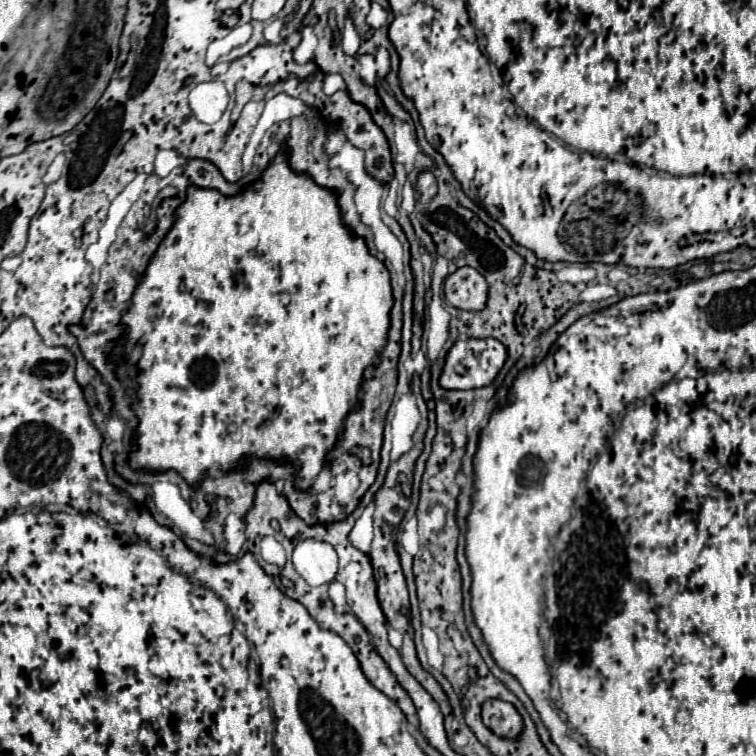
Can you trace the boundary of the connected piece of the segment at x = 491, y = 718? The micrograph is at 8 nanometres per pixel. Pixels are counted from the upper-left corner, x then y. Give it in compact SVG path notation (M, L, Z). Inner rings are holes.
M488 699L482 705L482 721L494 735L504 739L516 739L524 729L522 715L502 699Z

